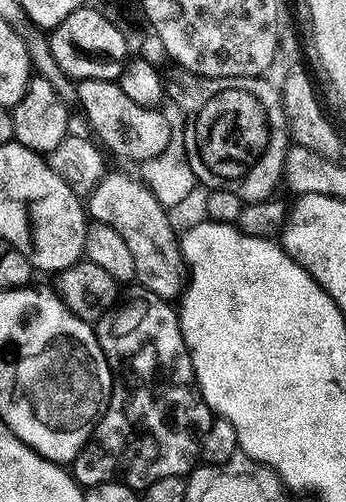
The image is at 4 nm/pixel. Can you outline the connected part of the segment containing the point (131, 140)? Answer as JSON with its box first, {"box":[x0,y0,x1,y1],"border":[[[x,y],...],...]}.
{"box":[74,79,171,163],"border":[[[101,79],[80,81],[75,86],[74,100],[79,101],[88,123],[96,133],[94,136],[109,153],[111,151],[129,161],[142,163],[165,151],[171,132],[163,112],[158,108],[133,103],[116,82]]]}

